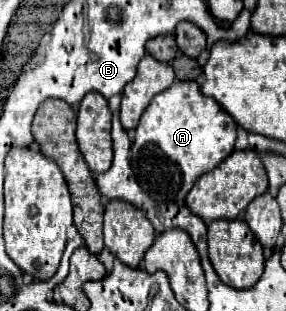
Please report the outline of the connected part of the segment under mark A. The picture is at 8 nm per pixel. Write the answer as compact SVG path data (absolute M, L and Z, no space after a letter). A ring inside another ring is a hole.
M175 80L169 90L159 92L151 100L149 108L145 108L137 126L135 140L131 144L131 168L141 188L149 192L153 200L183 204L187 192L197 182L197 178L215 168L221 160L225 160L233 152L235 138L237 138L237 122L217 104L217 100L203 96L195 80Z

